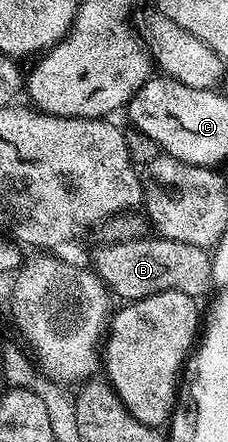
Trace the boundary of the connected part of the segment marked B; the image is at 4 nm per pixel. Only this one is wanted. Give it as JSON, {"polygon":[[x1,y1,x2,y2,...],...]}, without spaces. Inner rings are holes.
{"polygon":[[158,235,115,239,112,242,112,245,103,245,96,251,93,271,118,300,120,297,120,302,140,301,165,291,177,291,196,299,202,299,210,289,212,292,212,254,208,250,189,243,168,241,166,237]]}

